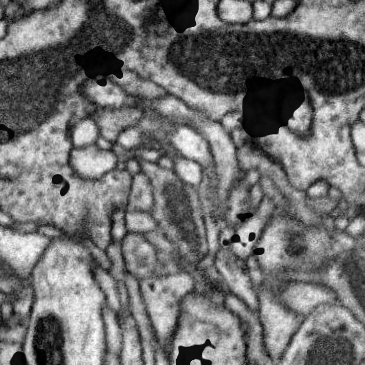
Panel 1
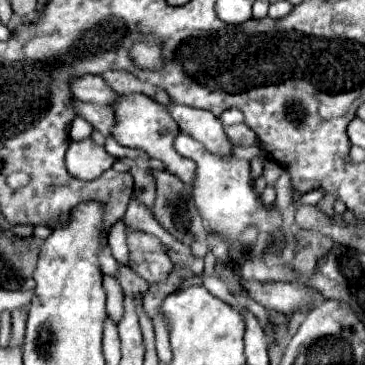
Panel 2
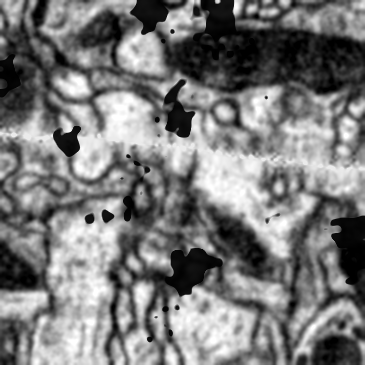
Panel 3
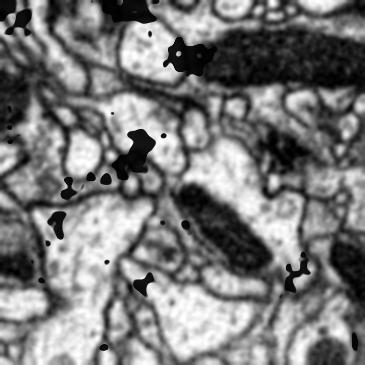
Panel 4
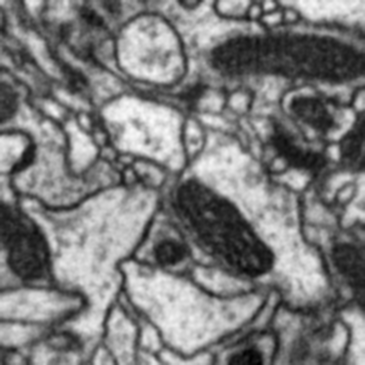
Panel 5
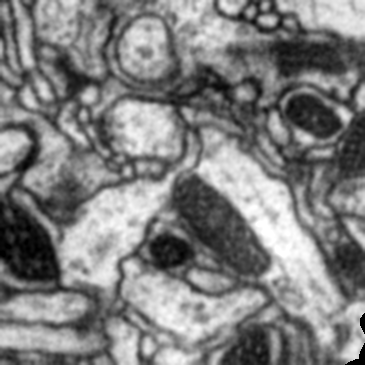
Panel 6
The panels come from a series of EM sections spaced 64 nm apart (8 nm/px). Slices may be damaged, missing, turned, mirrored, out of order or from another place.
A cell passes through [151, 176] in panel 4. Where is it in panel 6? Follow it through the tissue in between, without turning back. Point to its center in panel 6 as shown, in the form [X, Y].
[143, 167]

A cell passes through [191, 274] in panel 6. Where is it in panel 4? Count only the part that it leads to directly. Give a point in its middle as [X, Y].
[221, 282]

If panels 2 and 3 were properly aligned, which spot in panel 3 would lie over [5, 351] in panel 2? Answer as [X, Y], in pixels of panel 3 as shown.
[13, 352]

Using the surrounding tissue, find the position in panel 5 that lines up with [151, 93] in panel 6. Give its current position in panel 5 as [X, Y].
[151, 93]

